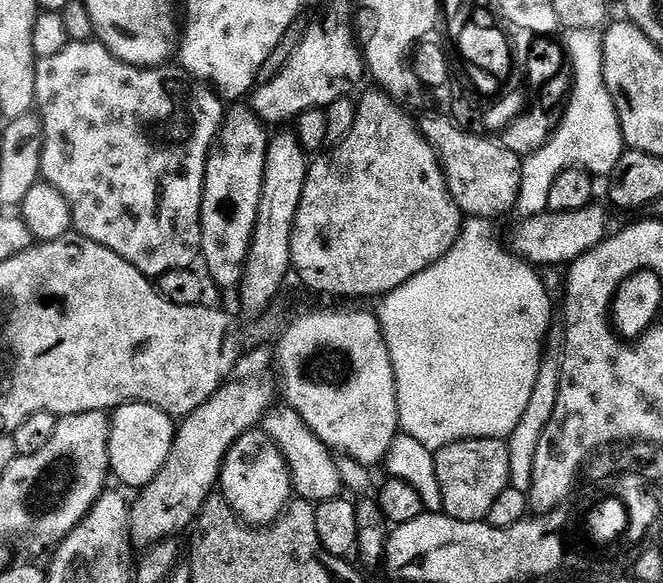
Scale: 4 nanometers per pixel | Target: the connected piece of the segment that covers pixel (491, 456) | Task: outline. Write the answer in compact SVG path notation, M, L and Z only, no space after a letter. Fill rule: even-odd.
M500 438L459 440L435 449L434 453L444 515L458 518L458 522L487 521L490 506L494 506L498 494L510 487L510 454L507 443Z

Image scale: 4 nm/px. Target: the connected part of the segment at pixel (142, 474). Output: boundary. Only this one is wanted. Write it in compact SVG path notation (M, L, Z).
M122 404L115 409L110 416L110 427L108 429L108 466L113 477L116 476L125 484L123 487L142 490L154 479L166 466L166 458L170 458L172 443L176 441L177 425L173 417L156 408L153 404Z

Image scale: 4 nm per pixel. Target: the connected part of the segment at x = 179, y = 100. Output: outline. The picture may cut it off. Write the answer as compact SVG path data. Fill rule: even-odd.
M95 39L86 42L73 44L68 42L65 47L54 54L53 57L42 57L35 61L36 66L36 104L38 105L38 115L42 121L42 176L49 184L53 184L56 189L63 192L68 199L68 205L72 207L72 222L75 231L81 236L90 238L110 250L114 250L126 262L130 262L138 271L144 273L149 278L159 278L167 274L166 270L160 270L160 228L197 228L198 234L202 234L200 225L200 207L203 204L204 172L207 170L207 162L210 151L213 149L215 140L221 134L221 127L225 121L226 108L221 97L217 95L211 87L189 78L179 67L161 66L158 68L135 68L132 64L122 62L114 53ZM134 154L144 154L146 164L152 166L152 178L158 180L160 184L160 194L150 194L146 196L144 186L136 186L138 180L134 180ZM158 200L160 206L160 228L142 228L142 220L134 214L134 208L144 208L146 210L146 226L148 222L148 212L154 208Z

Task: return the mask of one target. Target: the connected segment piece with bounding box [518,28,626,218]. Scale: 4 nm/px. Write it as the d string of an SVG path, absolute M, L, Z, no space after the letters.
M574 28L567 35L566 56L574 77L572 95L552 140L546 142L542 150L523 157L520 165L522 182L518 212L521 212L519 215L524 218L539 216L541 212L549 211L550 188L564 171L584 169L596 178L606 175L607 172L609 175L615 173L616 166L626 151L620 119L604 81L603 35L595 28Z

